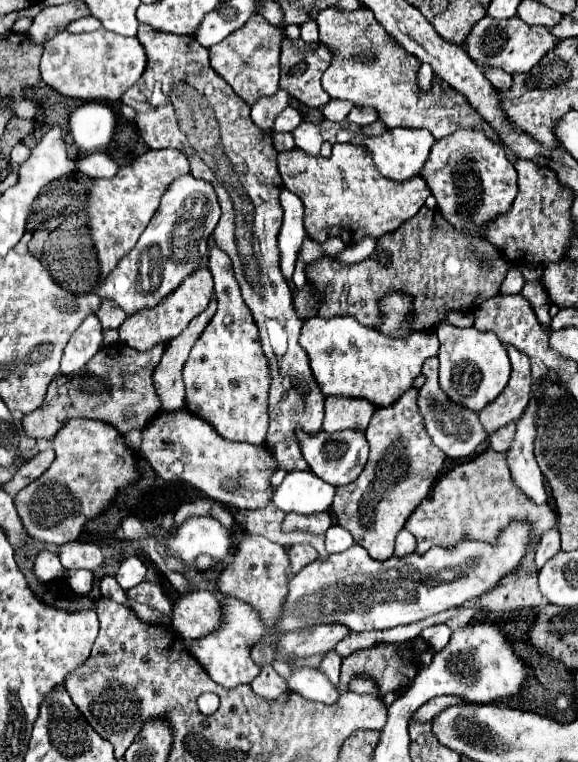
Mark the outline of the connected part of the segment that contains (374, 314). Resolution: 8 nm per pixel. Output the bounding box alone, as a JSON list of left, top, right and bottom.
[306,206,510,330]

